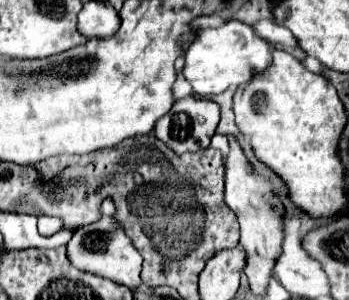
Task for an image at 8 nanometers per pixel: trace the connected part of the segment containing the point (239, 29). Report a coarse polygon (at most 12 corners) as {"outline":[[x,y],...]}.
{"outline":[[232,19],[196,31],[182,75],[208,97],[248,83],[272,47]]}

